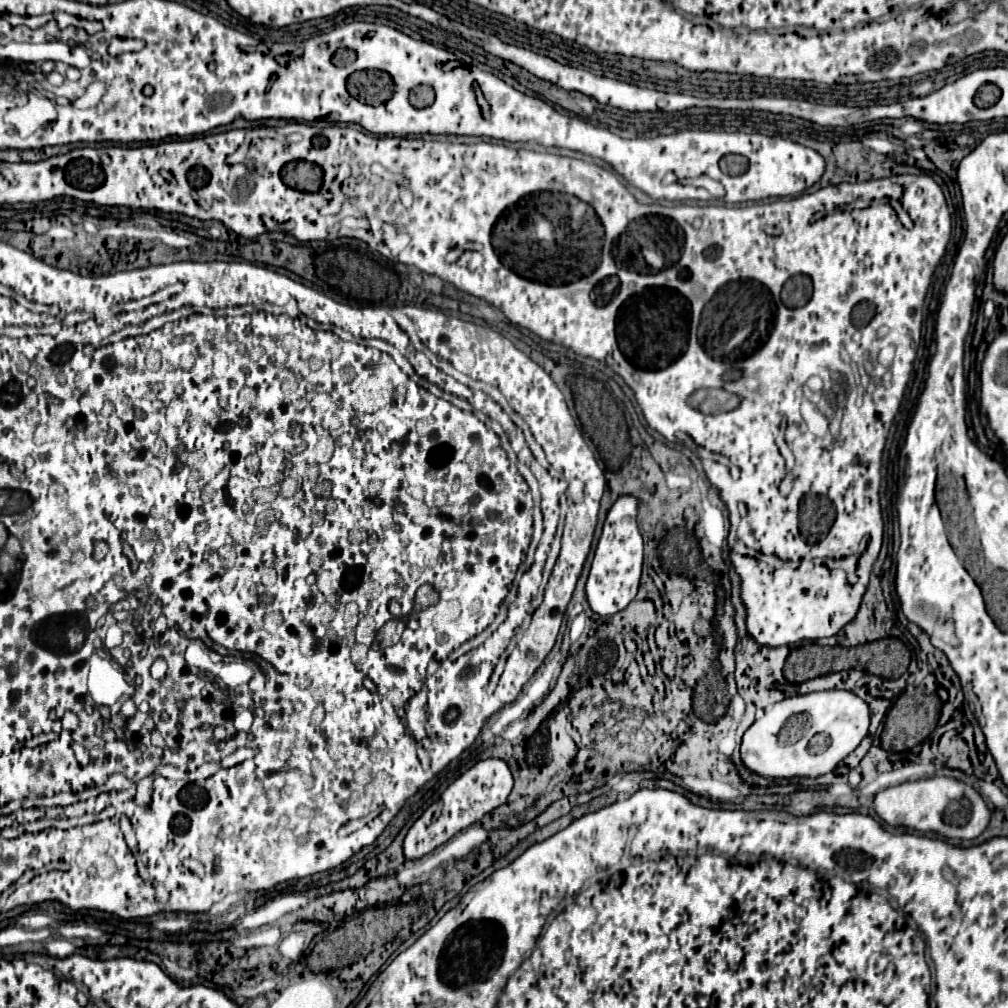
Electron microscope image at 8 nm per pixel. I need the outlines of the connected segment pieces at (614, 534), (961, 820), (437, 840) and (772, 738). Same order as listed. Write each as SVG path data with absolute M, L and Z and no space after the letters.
M622 496L616 500L616 504L612 506L612 510L608 512L608 518L604 522L602 538L600 538L596 554L594 554L588 584L585 585L588 604L600 616L610 616L610 614L624 610L638 592L643 567L644 545L638 524L636 524L636 510L638 510L638 500L632 496Z
M934 776L926 780L890 786L876 794L874 810L888 826L934 832L948 840L974 840L984 832L990 820L990 810L982 796L972 786L964 786L962 782L946 776Z
M488 758L488 760L482 760L482 762L474 764L462 776L458 776L444 790L444 794L408 830L406 840L404 840L404 856L406 856L406 860L418 860L418 858L430 854L434 848L448 842L454 834L458 834L460 830L464 830L470 824L478 822L484 814L492 812L494 808L502 806L506 802L513 784L512 773L504 760Z
M846 690L786 698L756 718L740 744L742 764L764 778L818 778L832 772L868 734L870 710Z

